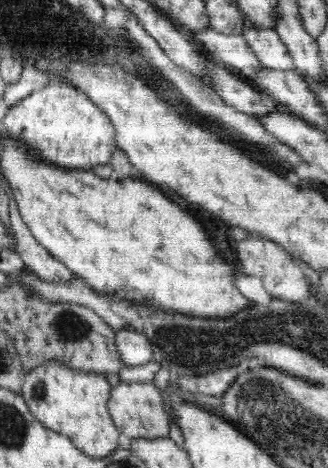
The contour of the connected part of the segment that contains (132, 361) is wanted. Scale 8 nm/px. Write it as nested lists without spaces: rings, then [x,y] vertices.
[[[129,330],[117,331],[115,345],[125,367],[135,368],[153,360],[153,346],[143,334]]]

